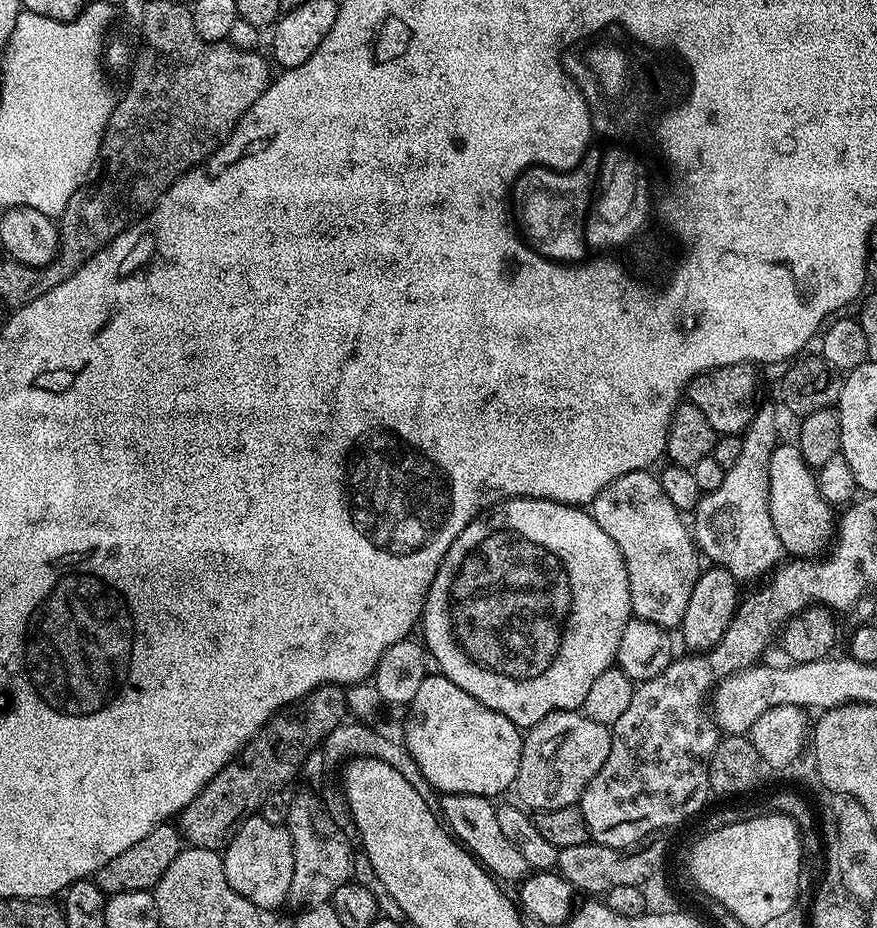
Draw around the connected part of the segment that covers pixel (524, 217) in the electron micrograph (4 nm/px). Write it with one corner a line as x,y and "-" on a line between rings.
589,150
584,153
583,158
574,168
557,170
533,166
521,172
520,177
512,185
510,204
514,209
515,223
518,225
523,239
527,241
535,252
539,252
547,260
580,262
585,259
584,223
588,217
588,210
592,206
594,189
598,184
601,159
602,156
599,151
596,153
595,150

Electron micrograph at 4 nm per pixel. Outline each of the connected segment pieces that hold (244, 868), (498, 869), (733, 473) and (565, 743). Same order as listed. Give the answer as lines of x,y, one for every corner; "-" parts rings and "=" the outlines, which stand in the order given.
264,814
251,816
250,819
244,821
238,834
234,834
234,838
223,849
222,855
226,878
230,882
230,886
234,886
234,890
238,890
238,894
242,894
242,898
254,902
254,906
258,906
262,910
285,907
290,882
294,875
295,858
291,835
283,823
275,824
274,821
267,820
=
448,794
439,801
439,811
452,835
484,865
497,881
523,881
530,872
528,863
526,858
522,858
518,846
514,846
514,842
510,842
510,838
506,838
506,834
502,834
502,830
498,830
496,810
497,805
487,796
=
757,407
756,417
742,433
742,451
734,466
724,469
722,486
718,486
718,490
701,495
694,513
694,539
703,559
717,568
724,568
737,582
756,580
760,572
771,573
782,560
780,539
768,513
768,467
781,439
779,436
775,410
=
569,710
567,712
552,712
542,718
533,728
527,729
524,745
520,755
520,765
516,775
514,792
517,792
519,803
525,809
545,812
558,810
562,806
576,804
580,795
586,790
590,778
602,770
602,762
606,762
606,754
610,754
612,729
607,724
594,722
583,711

